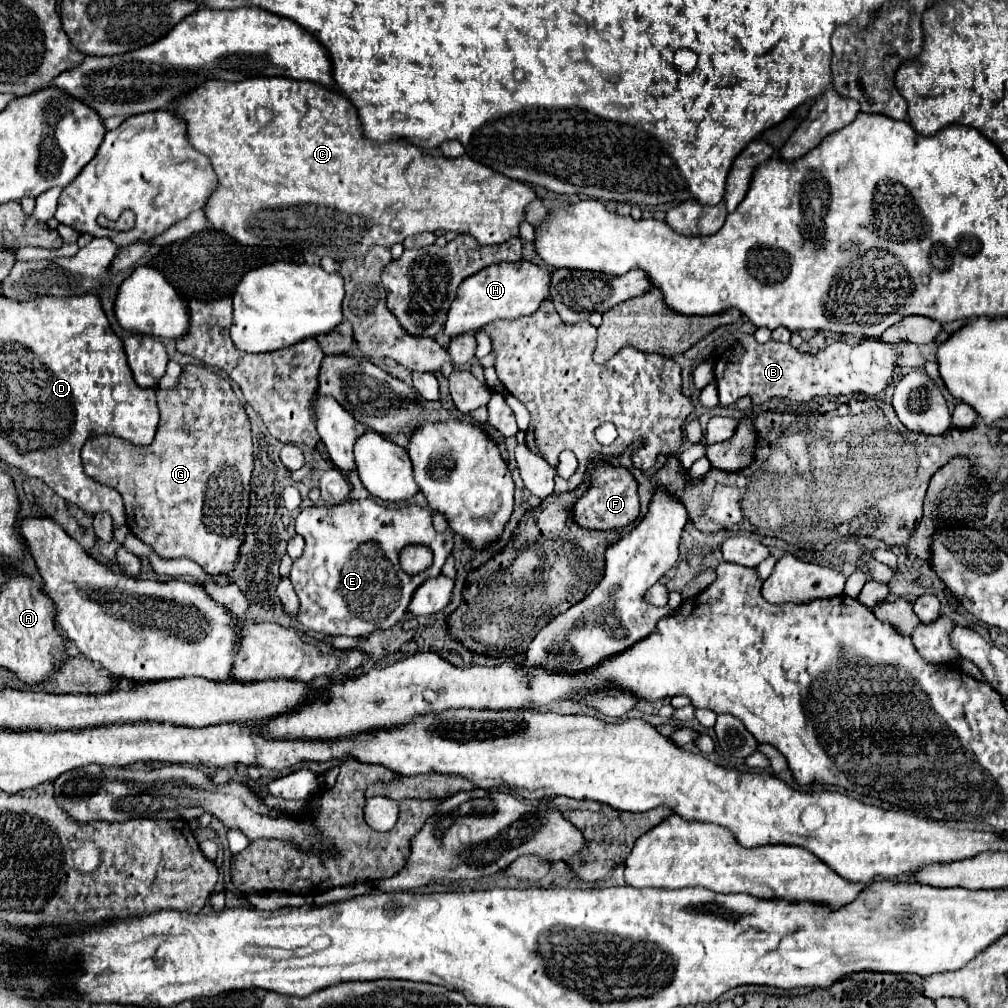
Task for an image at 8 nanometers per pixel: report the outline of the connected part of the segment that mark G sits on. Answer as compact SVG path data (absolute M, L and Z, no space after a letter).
M188 364L178 388L156 388L160 424L154 442L136 446L118 436L94 436L82 448L82 464L88 476L104 486L116 488L124 500L128 528L160 558L190 558L208 574L228 574L238 566L244 540L246 510L250 508L250 478L254 470L254 446L248 414L232 392L228 380Z

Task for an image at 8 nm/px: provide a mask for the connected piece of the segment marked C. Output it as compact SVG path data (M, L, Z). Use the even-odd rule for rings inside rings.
M262 76L262 78L244 80L244 82L208 80L206 84L198 86L190 94L182 96L178 100L174 112L188 122L190 144L210 158L214 172L218 174L218 180L220 180L220 190L216 190L214 196L210 196L208 204L206 204L206 218L210 220L210 224L216 230L224 230L226 234L230 234L236 242L240 242L244 246L278 246L278 248L282 248L282 246L296 244L296 248L300 248L302 252L308 250L312 254L318 254L320 258L330 256L338 262L344 262L350 256L364 256L372 246L392 248L394 244L404 242L408 236L414 236L420 232L436 232L436 230L470 234L478 240L478 244L502 244L502 242L518 236L520 224L526 220L526 206L536 198L536 192L532 190L532 186L522 184L520 180L510 180L510 178L494 172L492 168L486 168L486 166L478 164L476 160L470 160L468 156L460 156L460 158L430 156L430 154L424 154L420 148L414 148L414 144L410 144L408 140L392 140L390 144L368 142L362 136L356 110L346 100L346 96L342 96L338 90L330 90L322 84L308 82L308 80L292 80L292 78L280 78L280 76L278 78L276 76L274 78ZM260 106L274 112L272 122L266 126L258 124L258 120L256 120L256 108L260 108Z

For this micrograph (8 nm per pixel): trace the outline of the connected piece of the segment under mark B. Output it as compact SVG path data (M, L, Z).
M744 334L730 352L718 358L714 366L720 404L730 406L740 396L752 396L754 404L762 404L774 396L790 398L794 402L806 402L814 396L840 396L840 394L864 394L878 396L892 384L896 360L900 356L898 344L884 342L882 338L864 338L858 344L834 342L824 350L810 354L794 348L792 344L770 340L758 344L750 334Z

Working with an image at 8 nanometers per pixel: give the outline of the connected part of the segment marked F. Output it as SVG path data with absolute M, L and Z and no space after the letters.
M610 460L594 462L594 468L590 470L588 490L578 498L578 502L574 502L572 512L574 520L582 524L582 528L590 530L614 530L632 524L640 514L638 482L634 474L624 466L612 466Z

